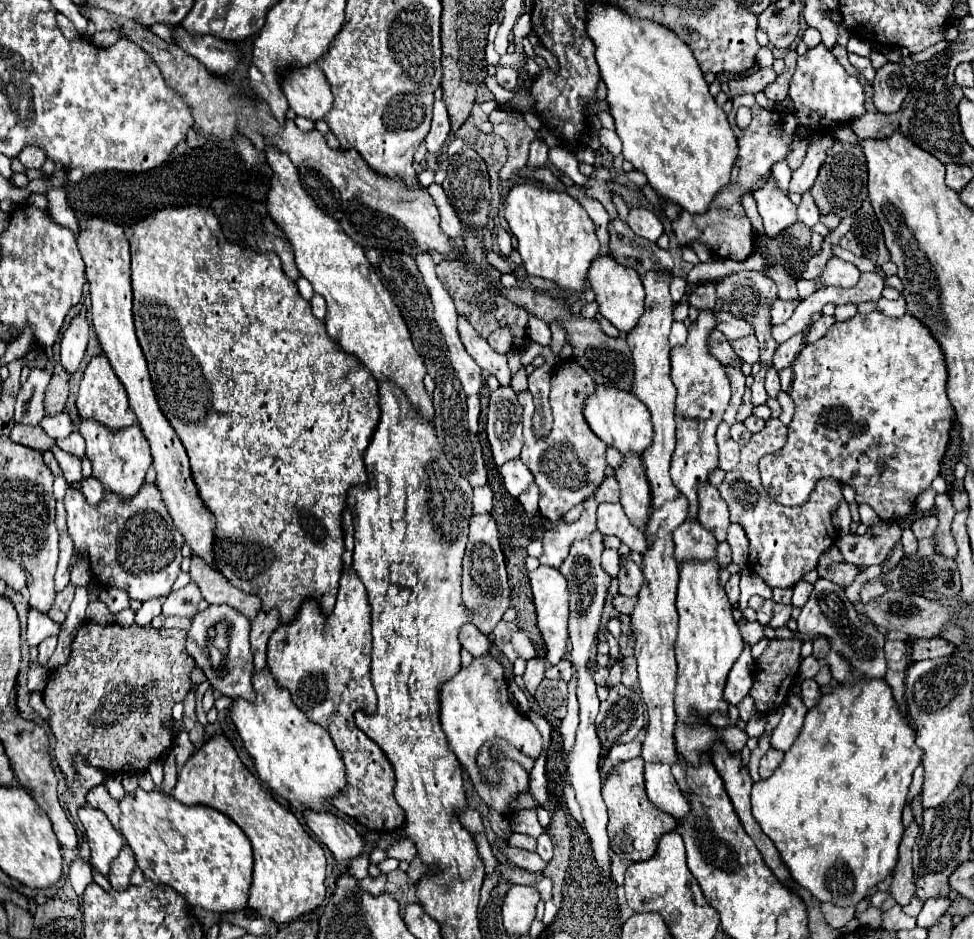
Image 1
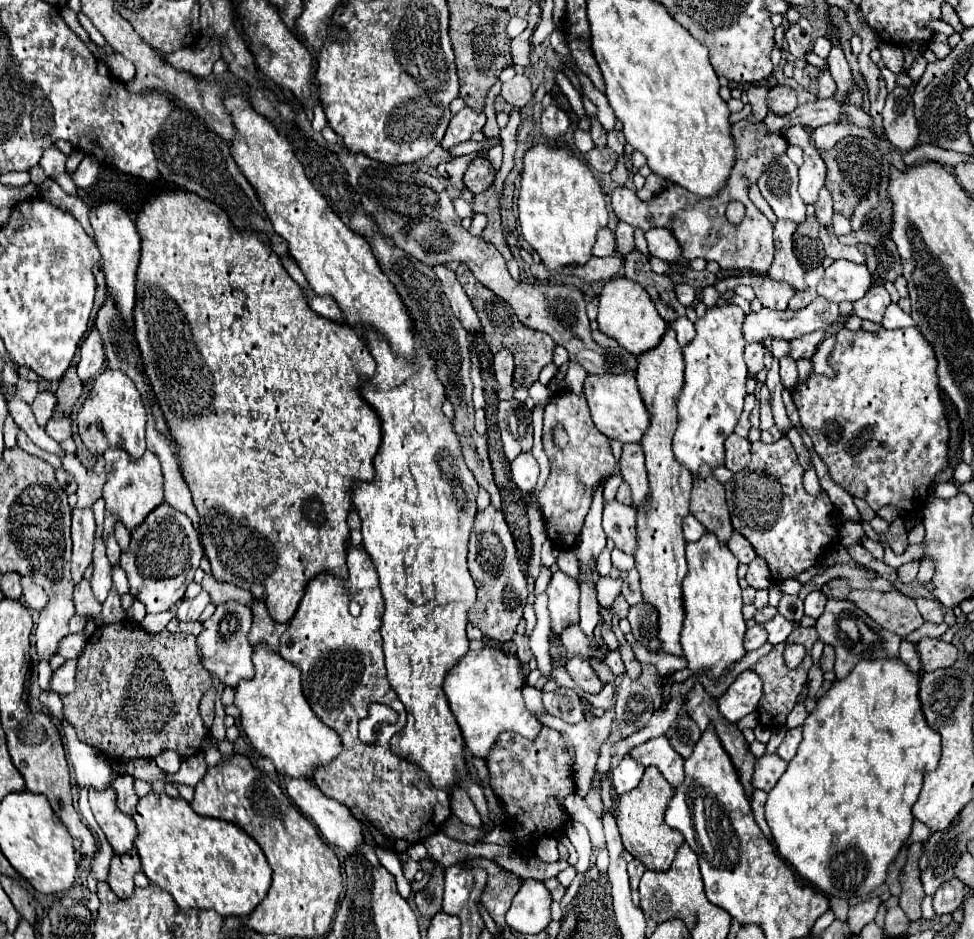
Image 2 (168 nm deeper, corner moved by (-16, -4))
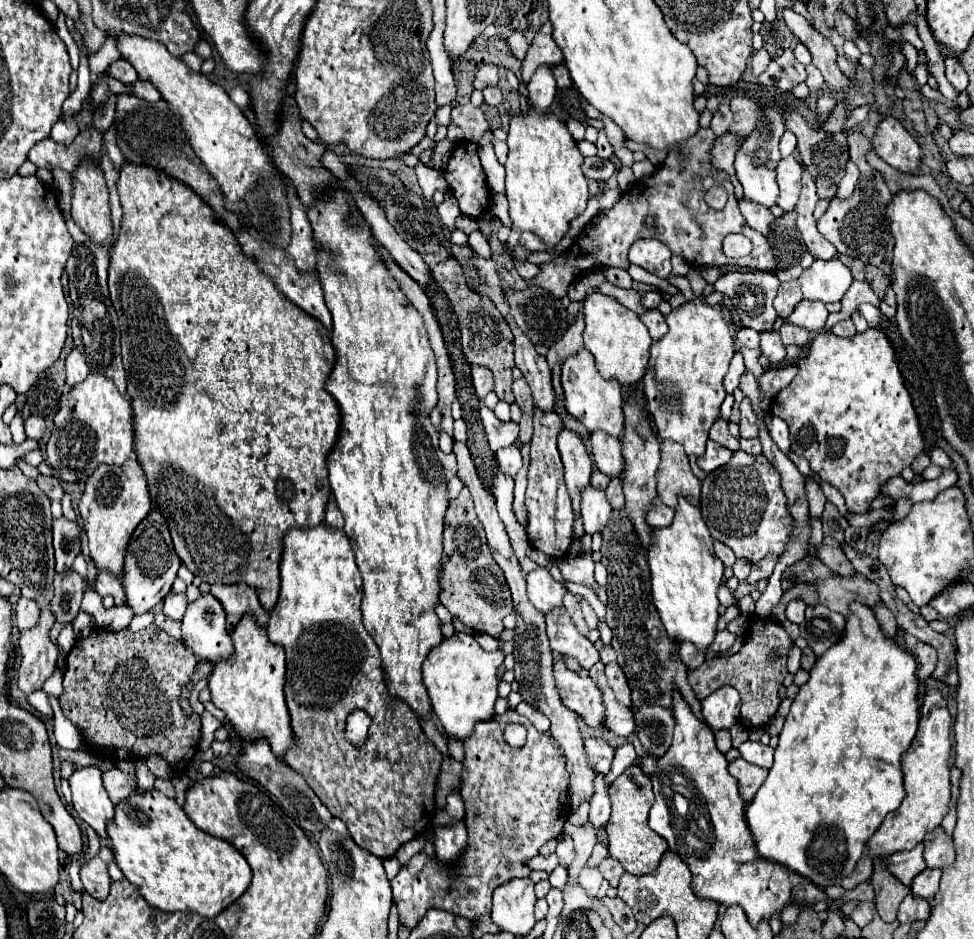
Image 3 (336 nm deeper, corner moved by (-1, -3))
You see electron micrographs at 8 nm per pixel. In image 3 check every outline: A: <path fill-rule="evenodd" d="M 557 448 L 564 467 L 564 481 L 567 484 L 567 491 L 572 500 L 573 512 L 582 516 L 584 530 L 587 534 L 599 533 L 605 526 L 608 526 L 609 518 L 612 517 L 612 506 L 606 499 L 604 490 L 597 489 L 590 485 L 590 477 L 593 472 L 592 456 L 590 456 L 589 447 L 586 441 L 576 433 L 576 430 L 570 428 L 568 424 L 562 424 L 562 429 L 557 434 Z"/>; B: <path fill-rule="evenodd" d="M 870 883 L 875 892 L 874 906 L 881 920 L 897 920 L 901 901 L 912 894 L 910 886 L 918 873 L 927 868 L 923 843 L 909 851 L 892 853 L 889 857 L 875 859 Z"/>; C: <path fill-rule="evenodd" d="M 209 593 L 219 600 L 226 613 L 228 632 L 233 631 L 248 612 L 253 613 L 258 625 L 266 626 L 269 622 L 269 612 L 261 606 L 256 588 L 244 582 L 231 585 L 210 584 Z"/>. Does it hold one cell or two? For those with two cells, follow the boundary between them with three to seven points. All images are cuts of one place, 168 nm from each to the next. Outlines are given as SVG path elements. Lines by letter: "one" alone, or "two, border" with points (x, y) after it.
A: two, border (589, 485), (580, 492), (579, 514)
B: two, border (882, 860), (882, 864), (898, 880), (909, 887)
C: one

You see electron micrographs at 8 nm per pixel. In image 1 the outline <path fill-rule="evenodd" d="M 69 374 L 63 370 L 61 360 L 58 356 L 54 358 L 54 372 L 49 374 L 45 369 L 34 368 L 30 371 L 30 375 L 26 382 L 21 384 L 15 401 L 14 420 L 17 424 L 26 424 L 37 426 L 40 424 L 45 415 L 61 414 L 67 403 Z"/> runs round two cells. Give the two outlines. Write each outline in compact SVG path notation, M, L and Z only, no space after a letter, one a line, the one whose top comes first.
M58 356L54 358L54 372L51 374L50 383L44 394L45 415L61 414L67 403L69 374L63 370Z
M34 368L26 382L21 384L15 401L14 420L17 424L37 426L45 416L44 394L51 374L45 369Z

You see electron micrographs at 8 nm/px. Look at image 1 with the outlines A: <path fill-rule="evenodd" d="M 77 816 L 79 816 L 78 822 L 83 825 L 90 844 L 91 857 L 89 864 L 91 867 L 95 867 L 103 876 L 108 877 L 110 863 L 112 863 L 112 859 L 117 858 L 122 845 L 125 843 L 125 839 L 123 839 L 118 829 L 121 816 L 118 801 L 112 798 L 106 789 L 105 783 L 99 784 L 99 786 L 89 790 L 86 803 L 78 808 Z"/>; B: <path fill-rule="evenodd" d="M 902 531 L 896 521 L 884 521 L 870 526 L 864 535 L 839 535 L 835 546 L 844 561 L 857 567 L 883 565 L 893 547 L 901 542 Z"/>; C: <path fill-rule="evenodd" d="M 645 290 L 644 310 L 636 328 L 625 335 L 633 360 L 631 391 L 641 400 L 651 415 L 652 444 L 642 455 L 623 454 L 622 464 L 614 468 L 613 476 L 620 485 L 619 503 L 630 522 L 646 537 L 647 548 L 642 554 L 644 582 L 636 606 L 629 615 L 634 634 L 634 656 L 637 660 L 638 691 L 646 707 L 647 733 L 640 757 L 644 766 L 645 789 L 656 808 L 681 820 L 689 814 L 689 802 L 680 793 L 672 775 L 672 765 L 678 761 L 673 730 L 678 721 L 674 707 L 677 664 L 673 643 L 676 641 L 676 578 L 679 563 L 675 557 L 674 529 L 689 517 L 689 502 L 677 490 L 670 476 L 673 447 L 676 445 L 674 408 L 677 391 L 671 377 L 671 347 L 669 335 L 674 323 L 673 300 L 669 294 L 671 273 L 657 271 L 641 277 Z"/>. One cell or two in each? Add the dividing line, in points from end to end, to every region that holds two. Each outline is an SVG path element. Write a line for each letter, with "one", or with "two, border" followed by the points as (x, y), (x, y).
A: two, border (86, 803), (99, 809), (117, 828)
B: one
C: two, border (641, 455), (640, 461), (650, 491), (649, 509), (647, 519), (642, 528), (643, 530)

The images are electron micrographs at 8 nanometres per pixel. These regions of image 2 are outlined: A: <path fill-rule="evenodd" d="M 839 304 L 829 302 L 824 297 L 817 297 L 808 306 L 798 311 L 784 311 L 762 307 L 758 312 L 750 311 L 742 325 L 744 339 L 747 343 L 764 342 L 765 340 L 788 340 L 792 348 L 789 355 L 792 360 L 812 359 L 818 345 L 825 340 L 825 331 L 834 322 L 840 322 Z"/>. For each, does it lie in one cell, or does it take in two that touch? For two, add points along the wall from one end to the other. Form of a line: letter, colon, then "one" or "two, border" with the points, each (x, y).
A: two, border (823, 330), (816, 329), (791, 341)

